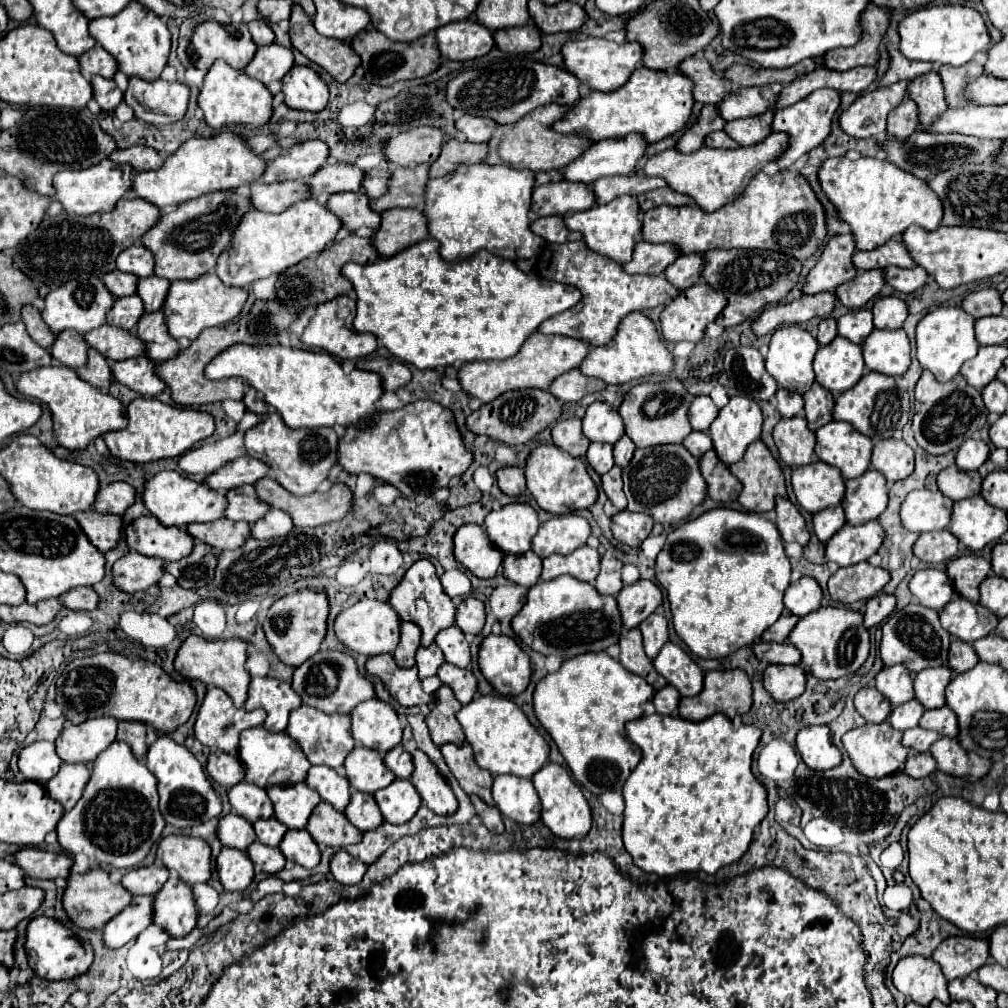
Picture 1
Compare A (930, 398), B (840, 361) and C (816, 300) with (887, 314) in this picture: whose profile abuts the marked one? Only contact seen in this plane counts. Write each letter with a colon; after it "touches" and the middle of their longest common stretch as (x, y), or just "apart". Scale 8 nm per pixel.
A: apart
B: apart
C: apart

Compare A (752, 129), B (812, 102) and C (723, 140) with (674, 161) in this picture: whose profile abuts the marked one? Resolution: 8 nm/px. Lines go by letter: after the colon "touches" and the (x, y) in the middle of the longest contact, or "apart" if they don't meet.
A: touches (755, 143)
B: touches (789, 141)
C: touches (719, 147)

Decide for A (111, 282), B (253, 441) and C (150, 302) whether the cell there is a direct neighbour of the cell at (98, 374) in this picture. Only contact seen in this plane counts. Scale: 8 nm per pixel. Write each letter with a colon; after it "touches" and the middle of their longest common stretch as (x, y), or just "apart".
A: apart
B: apart
C: apart

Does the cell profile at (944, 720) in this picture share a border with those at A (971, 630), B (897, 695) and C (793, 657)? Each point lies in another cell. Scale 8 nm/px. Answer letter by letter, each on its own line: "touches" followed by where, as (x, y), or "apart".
A: apart
B: apart
C: apart

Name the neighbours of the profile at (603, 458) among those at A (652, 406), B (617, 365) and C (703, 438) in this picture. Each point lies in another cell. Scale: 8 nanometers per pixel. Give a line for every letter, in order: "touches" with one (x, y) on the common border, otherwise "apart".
A: apart
B: apart
C: apart

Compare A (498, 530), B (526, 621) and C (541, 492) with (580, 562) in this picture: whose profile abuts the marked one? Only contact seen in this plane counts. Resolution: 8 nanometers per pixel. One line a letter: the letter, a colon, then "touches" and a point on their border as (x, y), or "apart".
A: apart
B: touches (571, 576)
C: apart

